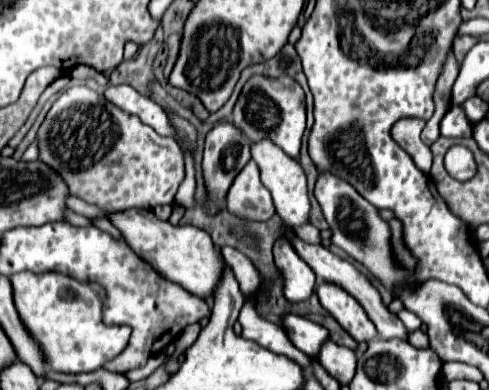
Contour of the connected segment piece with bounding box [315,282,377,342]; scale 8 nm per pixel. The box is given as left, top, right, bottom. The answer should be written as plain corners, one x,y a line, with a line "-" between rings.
319,282
317,284
317,296
321,306
335,316
335,320
357,340
357,342
369,342
377,338
375,324
369,320
361,304
349,294
343,292
341,286
333,282

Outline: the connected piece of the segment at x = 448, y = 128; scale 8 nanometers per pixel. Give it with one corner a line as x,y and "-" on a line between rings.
453,104
441,120
441,136
463,138
463,136
471,136
471,132
473,132
473,124
467,120
463,106

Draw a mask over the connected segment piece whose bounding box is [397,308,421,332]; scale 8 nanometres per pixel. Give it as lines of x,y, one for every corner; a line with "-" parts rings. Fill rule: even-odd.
403,308
399,314
397,314
399,318
401,318
401,322
409,328
409,332
415,332
415,330
419,330
419,326
421,326
421,320
413,314
413,312
409,312
407,308

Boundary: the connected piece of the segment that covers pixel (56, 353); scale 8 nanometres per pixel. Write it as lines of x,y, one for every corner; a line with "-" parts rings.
19,272
11,278
11,284
13,284
13,296
15,296
17,312
21,314
21,320
29,328
29,332
33,332
33,338
39,342
41,350
45,352
47,362
51,362
49,364
51,370
65,372
65,374
93,372
125,350
131,328
129,326
103,324
105,290
99,284
81,282
81,280
75,280
67,274
57,274
57,272
43,272
43,274

